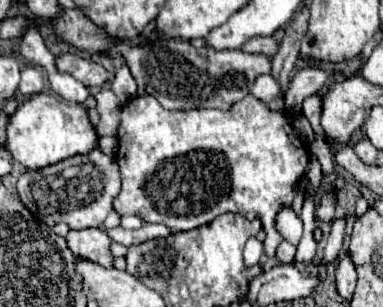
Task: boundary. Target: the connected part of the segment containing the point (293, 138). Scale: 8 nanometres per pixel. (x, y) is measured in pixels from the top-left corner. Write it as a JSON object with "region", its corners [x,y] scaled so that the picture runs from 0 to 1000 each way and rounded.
{"region":[[[645,306],[634,326],[614,332],[598,358],[431,358],[399,313],[358,313],[347,326],[337,326],[321,345],[316,365],[316,410],[311,410],[311,495],[305,495],[305,534],[311,534],[311,560],[316,560],[316,625],[300,638],[295,651],[295,678],[326,704],[326,697],[358,697],[368,704],[379,723],[415,723],[431,730],[436,743],[446,743],[452,756],[478,756],[478,749],[499,749],[530,730],[546,730],[551,717],[561,717],[567,704],[587,697],[587,691],[624,691],[640,710],[661,717],[676,710],[687,743],[692,743],[692,827],[708,840],[718,834],[723,801],[734,795],[739,769],[718,749],[718,697],[734,678],[734,664],[760,664],[765,658],[765,606],[781,593],[781,580],[791,580],[802,528],[807,528],[807,502],[802,502],[802,476],[786,463],[775,423],[765,423],[765,404],[755,391],[755,378],[744,365],[713,365],[697,352],[692,332],[671,326],[666,313]]]}

